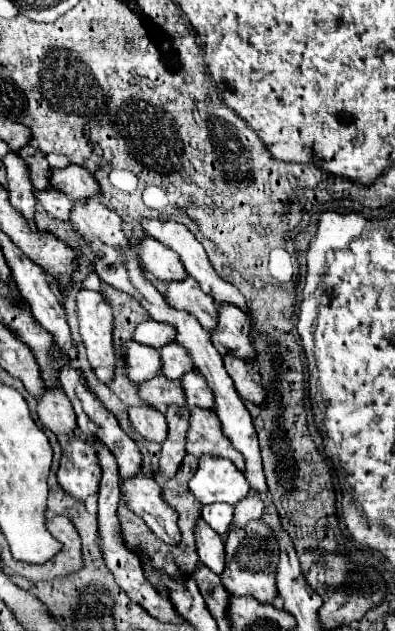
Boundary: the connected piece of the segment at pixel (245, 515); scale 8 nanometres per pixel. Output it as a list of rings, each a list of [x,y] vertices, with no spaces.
[[[251,489],[249,495],[235,505],[235,517],[233,517],[233,525],[247,525],[253,519],[261,519],[263,515],[263,499],[259,499],[259,491]]]

